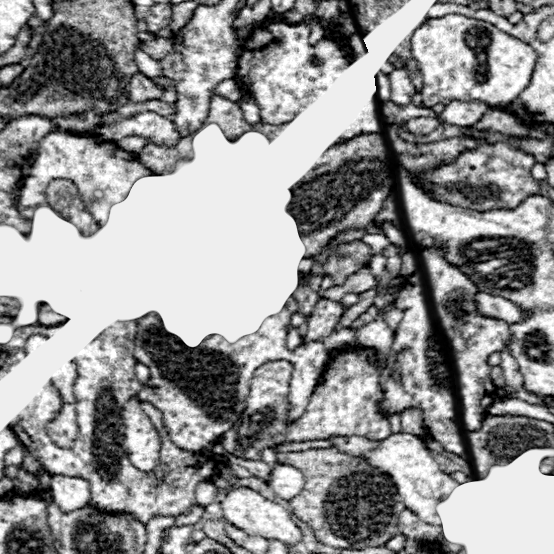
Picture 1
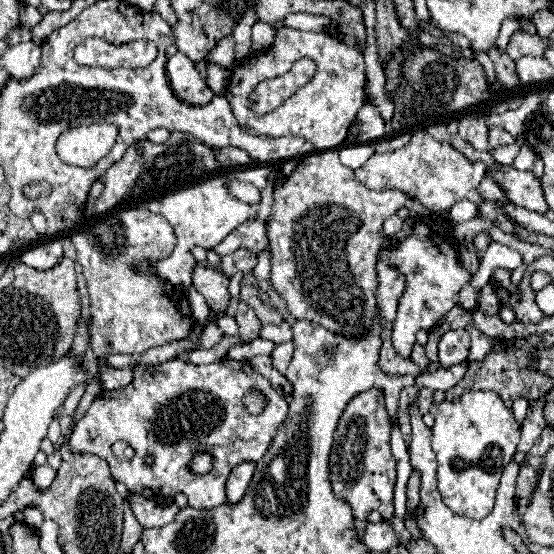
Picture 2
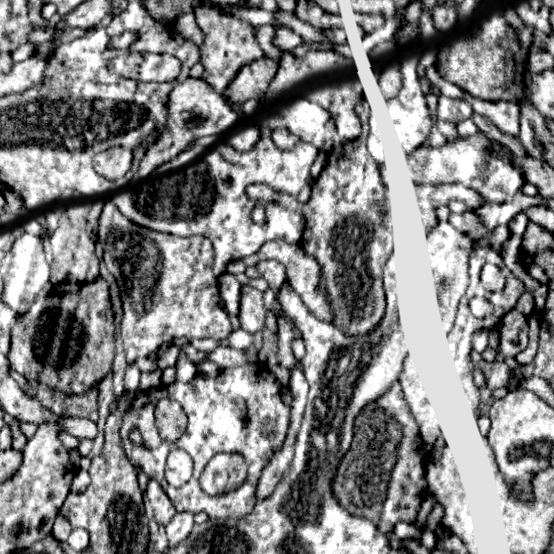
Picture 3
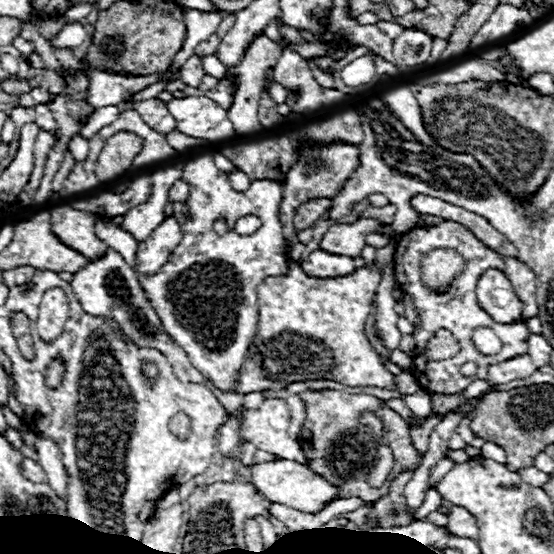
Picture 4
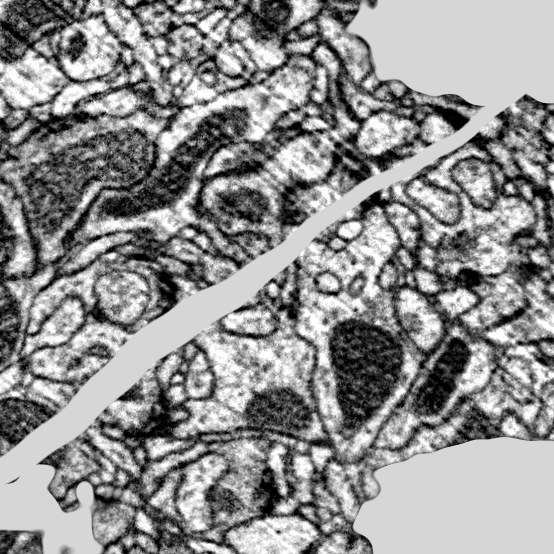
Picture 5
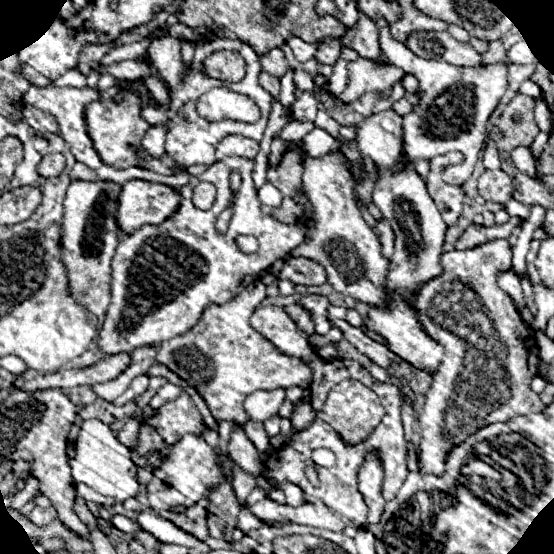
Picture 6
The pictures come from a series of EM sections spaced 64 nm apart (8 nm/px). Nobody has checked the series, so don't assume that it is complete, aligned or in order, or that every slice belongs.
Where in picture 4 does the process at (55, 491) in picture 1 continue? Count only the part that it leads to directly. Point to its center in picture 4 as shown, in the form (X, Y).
(49, 455)

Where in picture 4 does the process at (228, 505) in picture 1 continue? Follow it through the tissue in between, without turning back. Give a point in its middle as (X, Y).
(287, 483)

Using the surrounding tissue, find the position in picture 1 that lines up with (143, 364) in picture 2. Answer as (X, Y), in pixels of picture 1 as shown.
(398, 386)

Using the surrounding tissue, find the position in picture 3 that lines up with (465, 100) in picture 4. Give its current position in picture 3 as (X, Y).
(400, 429)

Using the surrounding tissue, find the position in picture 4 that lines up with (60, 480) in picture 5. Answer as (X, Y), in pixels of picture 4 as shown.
(516, 441)

